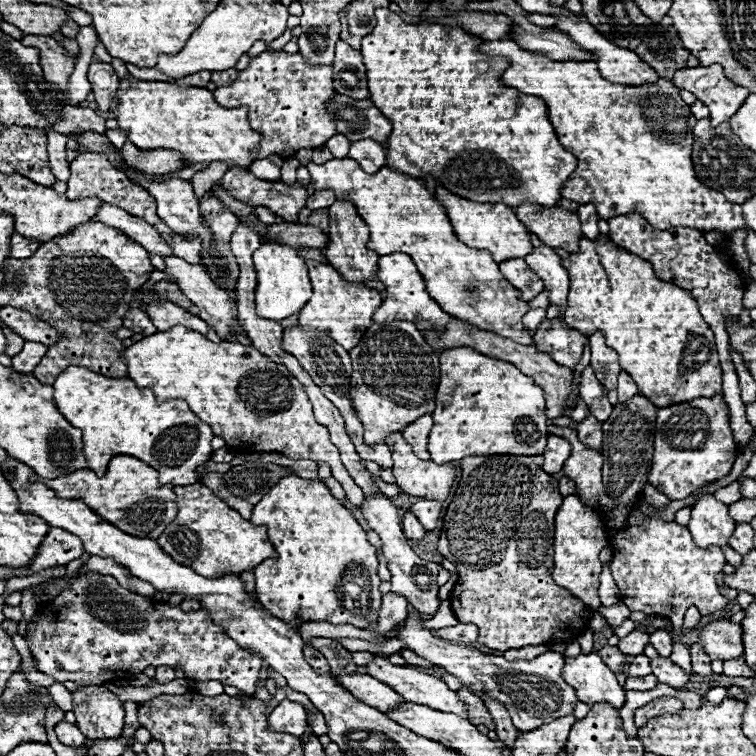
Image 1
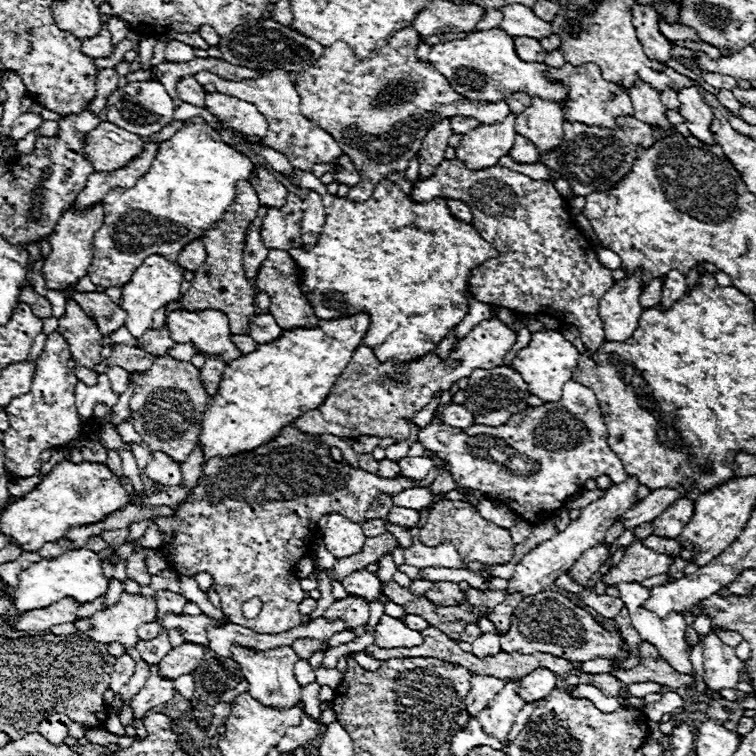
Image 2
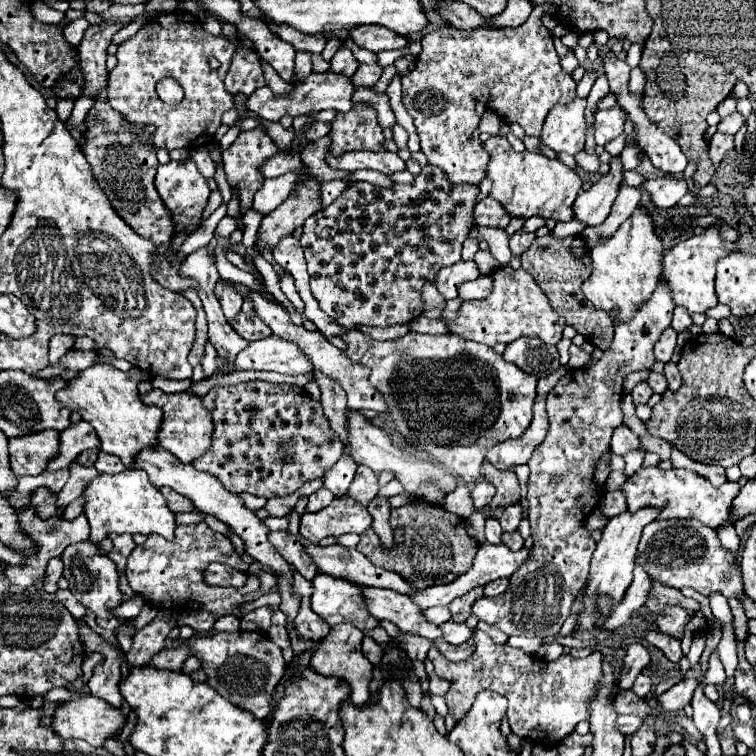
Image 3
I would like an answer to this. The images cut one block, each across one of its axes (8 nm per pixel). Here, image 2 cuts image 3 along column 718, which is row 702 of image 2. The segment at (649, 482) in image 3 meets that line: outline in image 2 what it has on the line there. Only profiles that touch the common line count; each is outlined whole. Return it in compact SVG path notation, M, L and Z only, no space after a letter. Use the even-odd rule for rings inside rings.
M508 682L506 688L500 690L492 700L488 700L486 708L478 714L478 722L480 722L482 730L488 736L498 738L500 742L506 742L506 736L510 734L510 730L516 722L516 714L526 704L516 694L516 690L514 690L516 686L518 686L518 682Z

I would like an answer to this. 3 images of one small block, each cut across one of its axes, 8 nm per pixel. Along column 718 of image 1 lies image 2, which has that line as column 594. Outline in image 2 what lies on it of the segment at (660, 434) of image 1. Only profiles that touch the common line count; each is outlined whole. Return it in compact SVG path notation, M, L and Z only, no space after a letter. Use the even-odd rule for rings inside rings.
M572 380L564 384L562 398L556 404L546 402L544 406L530 406L524 412L512 414L504 426L478 426L478 434L470 436L461 428L429 424L426 428L418 428L418 440L428 452L434 452L440 460L448 462L448 470L460 488L480 490L488 500L506 506L526 522L544 522L552 518L570 496L582 492L588 478L606 474L610 476L612 484L620 484L628 478L622 462L606 442L608 434L594 392Z

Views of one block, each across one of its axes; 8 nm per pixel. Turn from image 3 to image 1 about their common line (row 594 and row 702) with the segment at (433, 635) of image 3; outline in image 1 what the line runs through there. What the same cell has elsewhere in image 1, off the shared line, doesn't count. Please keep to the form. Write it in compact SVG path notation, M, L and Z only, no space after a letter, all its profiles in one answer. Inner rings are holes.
M352 674L352 676L338 676L336 678L346 690L350 690L360 702L380 710L380 712L390 712L392 708L398 708L404 698L388 688L388 684L378 682L376 678L368 674Z

